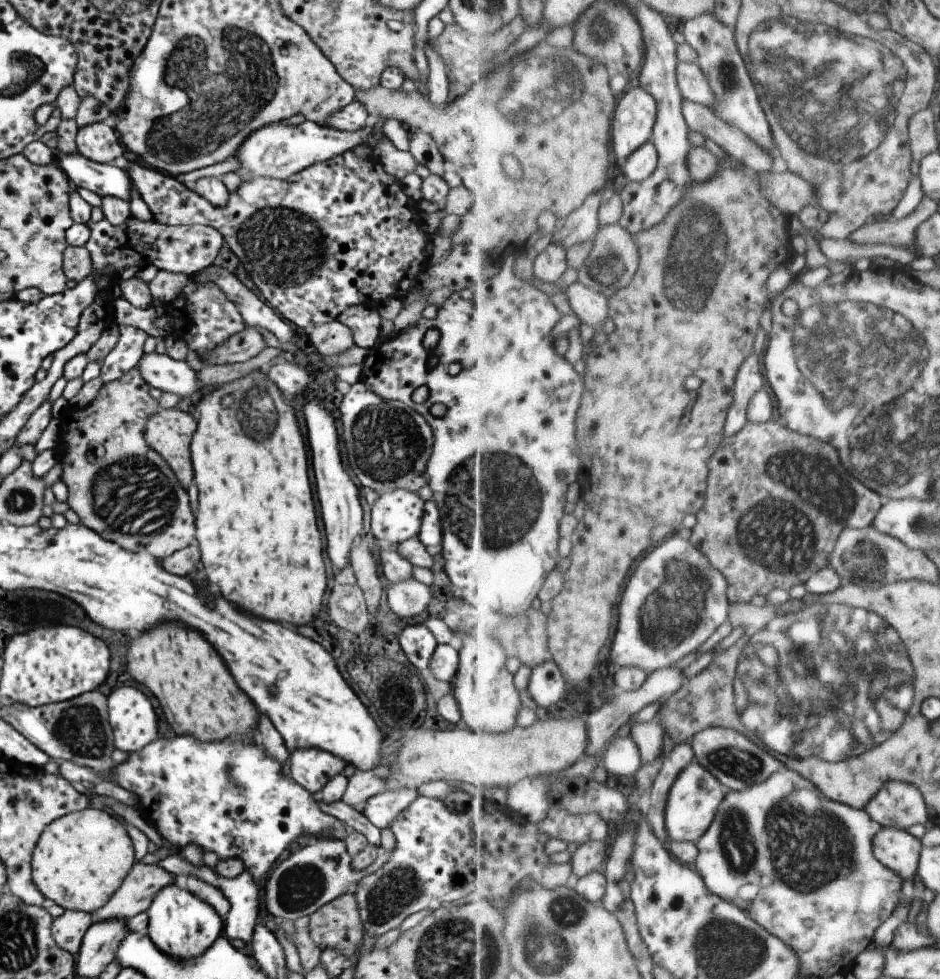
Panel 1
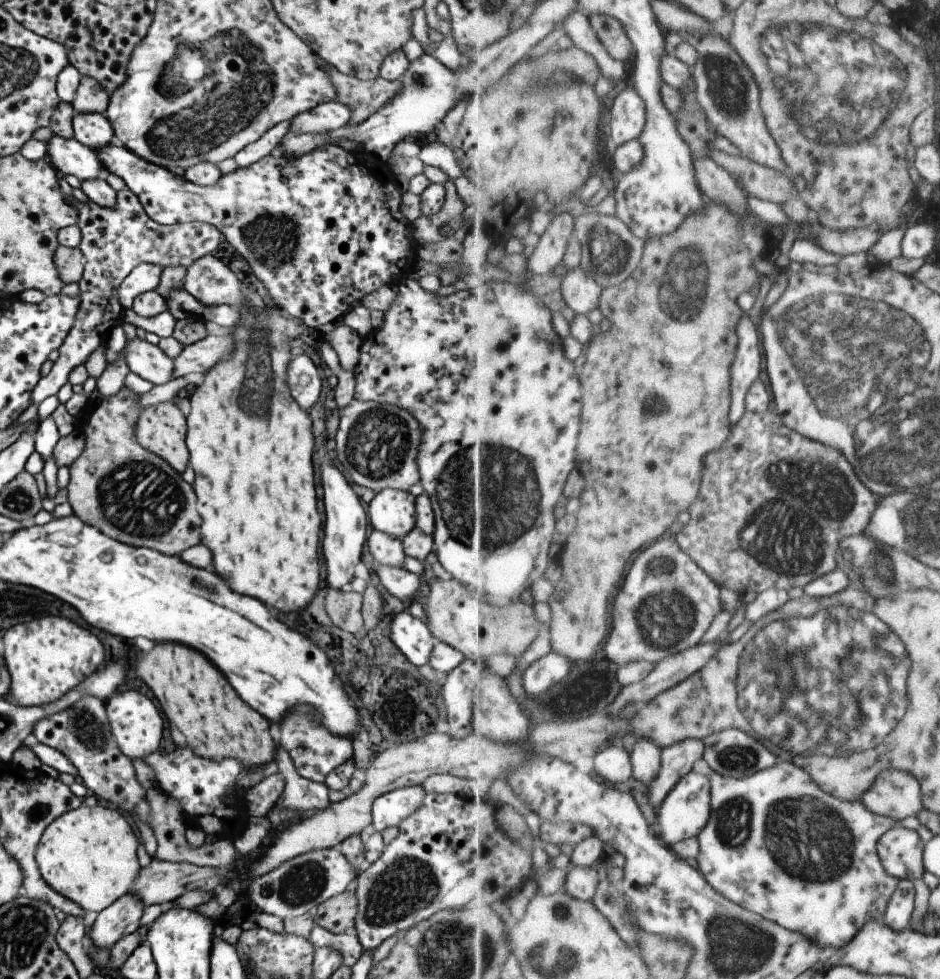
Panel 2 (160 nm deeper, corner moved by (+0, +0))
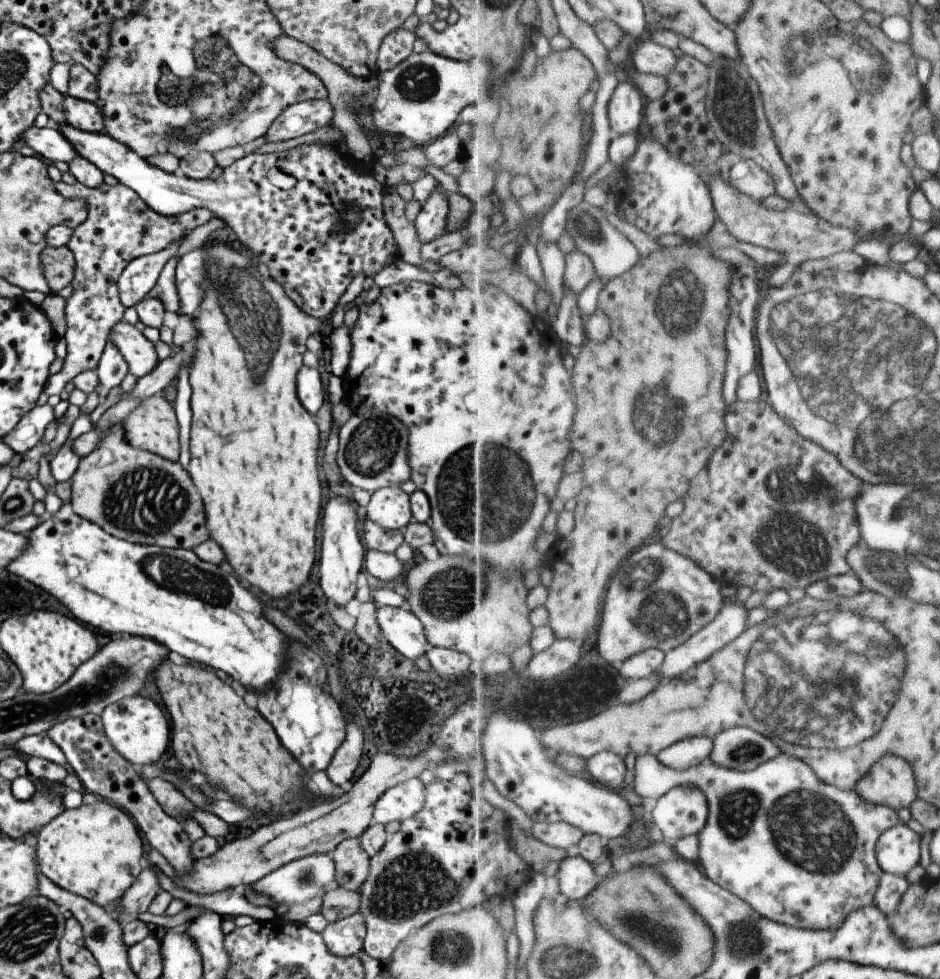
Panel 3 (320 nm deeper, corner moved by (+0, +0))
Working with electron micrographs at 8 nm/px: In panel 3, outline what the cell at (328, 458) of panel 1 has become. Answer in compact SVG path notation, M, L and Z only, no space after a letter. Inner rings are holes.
M341 494L329 497L321 516L321 548L319 548L317 572L319 572L319 586L323 590L325 600L343 609L354 597L355 577L363 564L364 548L361 545L362 541L357 538L359 523L356 521L354 502L343 498Z

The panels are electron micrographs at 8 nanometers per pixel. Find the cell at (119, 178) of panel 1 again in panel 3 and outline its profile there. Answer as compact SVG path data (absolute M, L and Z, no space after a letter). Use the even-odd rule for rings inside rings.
M32 124L20 134L19 140L32 148L34 154L45 160L47 164L59 161L68 164L77 155L66 138L52 125L37 128Z

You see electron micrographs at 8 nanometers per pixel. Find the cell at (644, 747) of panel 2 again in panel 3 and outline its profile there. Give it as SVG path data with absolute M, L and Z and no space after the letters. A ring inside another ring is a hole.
M783 752L752 771L721 766L710 756L701 764L683 770L667 766L658 755L636 757L632 786L642 798L658 801L674 788L687 784L704 791L710 806L708 824L699 834L699 866L713 882L748 902L759 914L802 929L836 929L844 925L853 911L875 904L884 873L877 858L876 846L884 832L901 822L893 807L868 801L856 788L845 790L830 785L809 763ZM781 854L791 856L801 868L789 866L789 860ZM786 874L790 874L790 879L784 877ZM791 876L799 876L799 880L791 882Z

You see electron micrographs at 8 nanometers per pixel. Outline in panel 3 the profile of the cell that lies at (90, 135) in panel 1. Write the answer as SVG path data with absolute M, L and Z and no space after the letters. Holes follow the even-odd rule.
M65 92L62 94L61 106L64 122L68 125L87 132L102 132L102 116L94 103L69 96Z

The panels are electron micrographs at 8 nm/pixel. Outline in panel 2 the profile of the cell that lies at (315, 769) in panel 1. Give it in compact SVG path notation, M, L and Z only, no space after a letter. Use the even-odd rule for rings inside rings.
M297 705L287 711L277 725L278 746L292 760L296 773L315 783L323 783L323 779L333 768L351 757L351 741L344 736L331 734L326 726L320 723L320 714L309 705Z

